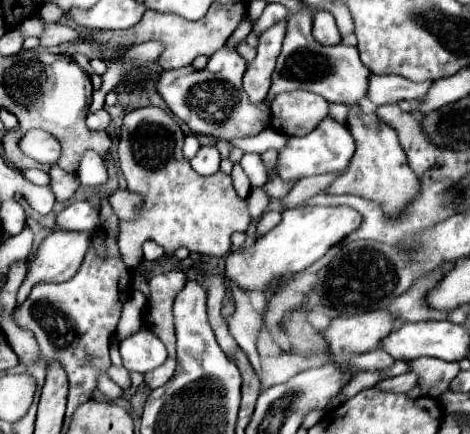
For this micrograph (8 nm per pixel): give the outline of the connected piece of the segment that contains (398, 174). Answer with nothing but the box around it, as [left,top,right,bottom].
[327,104,421,220]

